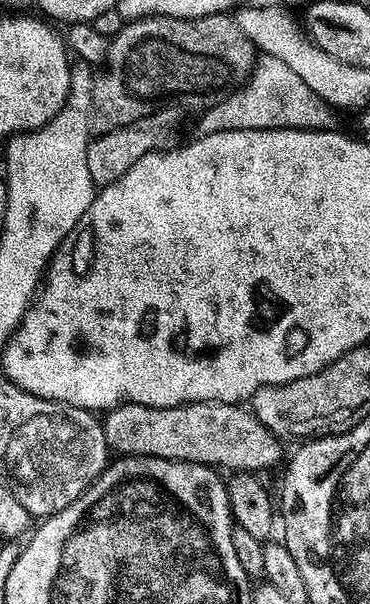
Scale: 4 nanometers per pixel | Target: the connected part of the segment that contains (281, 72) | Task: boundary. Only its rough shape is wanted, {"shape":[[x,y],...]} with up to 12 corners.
{"shape":[[262,54],[238,91],[197,117],[198,136],[330,130],[335,109]]}

